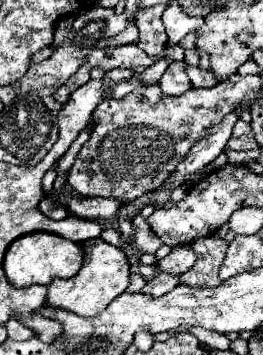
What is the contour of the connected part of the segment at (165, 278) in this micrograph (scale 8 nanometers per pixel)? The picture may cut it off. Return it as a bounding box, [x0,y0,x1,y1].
[142,272,180,296]

